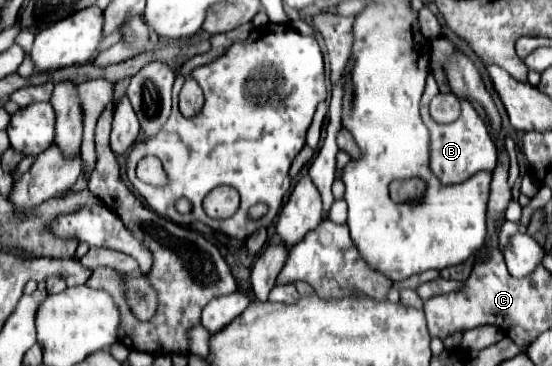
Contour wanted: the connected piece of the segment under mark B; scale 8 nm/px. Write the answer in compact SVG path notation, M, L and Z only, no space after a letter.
M429 75L425 93L421 97L421 117L431 133L431 171L435 173L435 177L443 185L453 185L453 183L467 181L469 177L477 175L479 171L491 173L497 165L497 149L495 149L495 143L489 139L485 123L477 115L477 111L469 105L469 101L465 101L463 109L461 109L461 117L449 125L441 125L429 115L429 103L437 93L439 93L437 83L435 83L433 75Z

